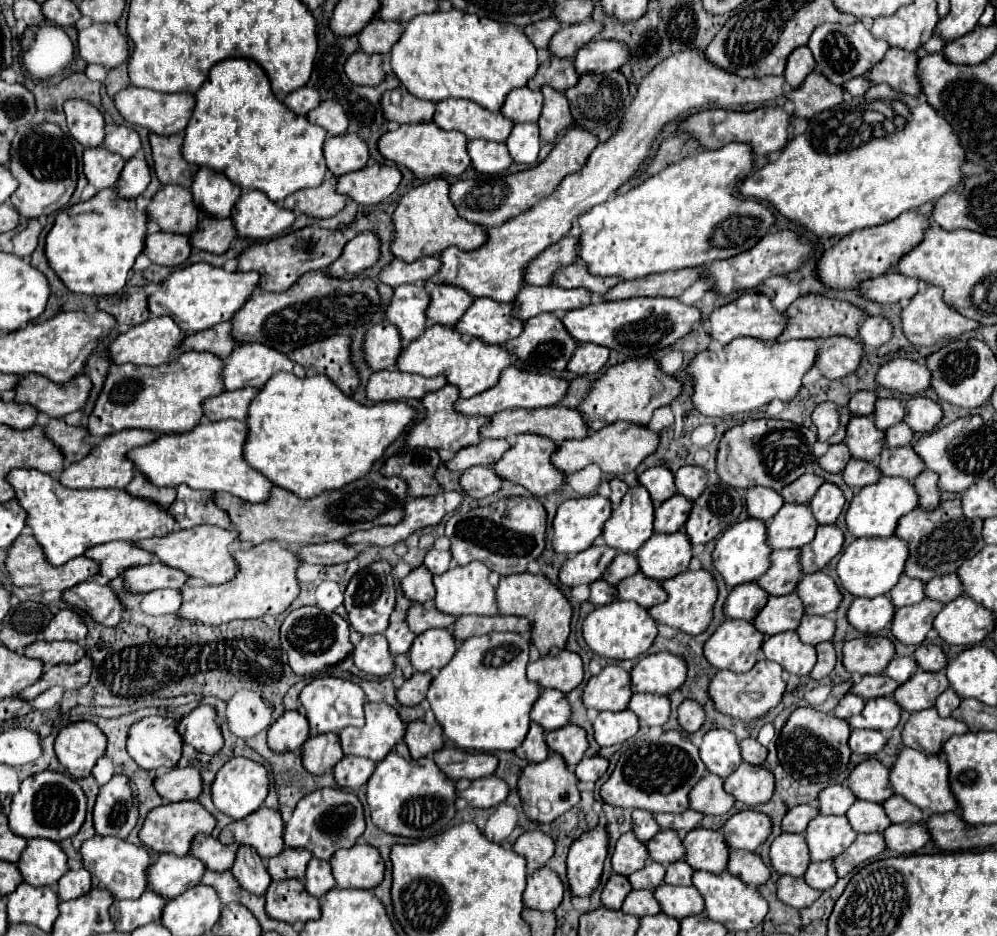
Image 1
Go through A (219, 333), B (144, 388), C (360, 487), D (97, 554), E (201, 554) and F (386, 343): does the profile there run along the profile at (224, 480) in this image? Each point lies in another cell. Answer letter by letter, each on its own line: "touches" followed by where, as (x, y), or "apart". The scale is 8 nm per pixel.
A: apart
B: touches (179, 431)
C: touches (244, 499)
D: apart
E: apart
F: apart

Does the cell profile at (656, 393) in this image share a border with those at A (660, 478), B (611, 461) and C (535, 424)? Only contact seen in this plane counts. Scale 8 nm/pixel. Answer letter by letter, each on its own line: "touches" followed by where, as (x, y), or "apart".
A: apart
B: touches (618, 421)
C: touches (583, 419)

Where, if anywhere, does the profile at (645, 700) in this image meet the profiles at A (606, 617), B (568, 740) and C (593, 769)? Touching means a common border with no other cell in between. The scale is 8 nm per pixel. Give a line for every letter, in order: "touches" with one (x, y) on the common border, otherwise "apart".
A: apart
B: apart
C: apart

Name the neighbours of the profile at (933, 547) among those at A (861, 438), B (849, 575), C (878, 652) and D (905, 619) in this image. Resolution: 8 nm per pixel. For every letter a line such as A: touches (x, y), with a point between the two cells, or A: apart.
A: apart
B: touches (907, 549)
C: apart
D: apart

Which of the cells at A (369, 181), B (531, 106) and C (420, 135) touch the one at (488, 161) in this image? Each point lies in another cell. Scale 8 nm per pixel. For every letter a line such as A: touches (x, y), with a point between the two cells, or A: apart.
A: apart
B: apart
C: touches (468, 154)

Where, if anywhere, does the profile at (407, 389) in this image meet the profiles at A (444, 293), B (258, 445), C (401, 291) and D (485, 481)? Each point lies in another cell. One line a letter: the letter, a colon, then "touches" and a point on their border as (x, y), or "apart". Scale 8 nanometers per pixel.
A: apart
B: touches (385, 401)
C: apart
D: apart

